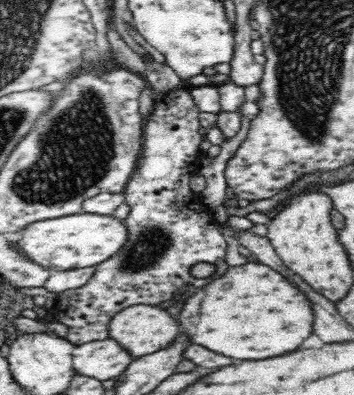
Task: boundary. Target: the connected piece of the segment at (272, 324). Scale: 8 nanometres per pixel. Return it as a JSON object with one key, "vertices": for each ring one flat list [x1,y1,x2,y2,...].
{"vertices":[[261,263,229,266,223,277,193,293,178,319,180,328,193,343,205,345,215,353,247,361,269,359,299,349,313,333,315,313,309,299,287,277]]}

